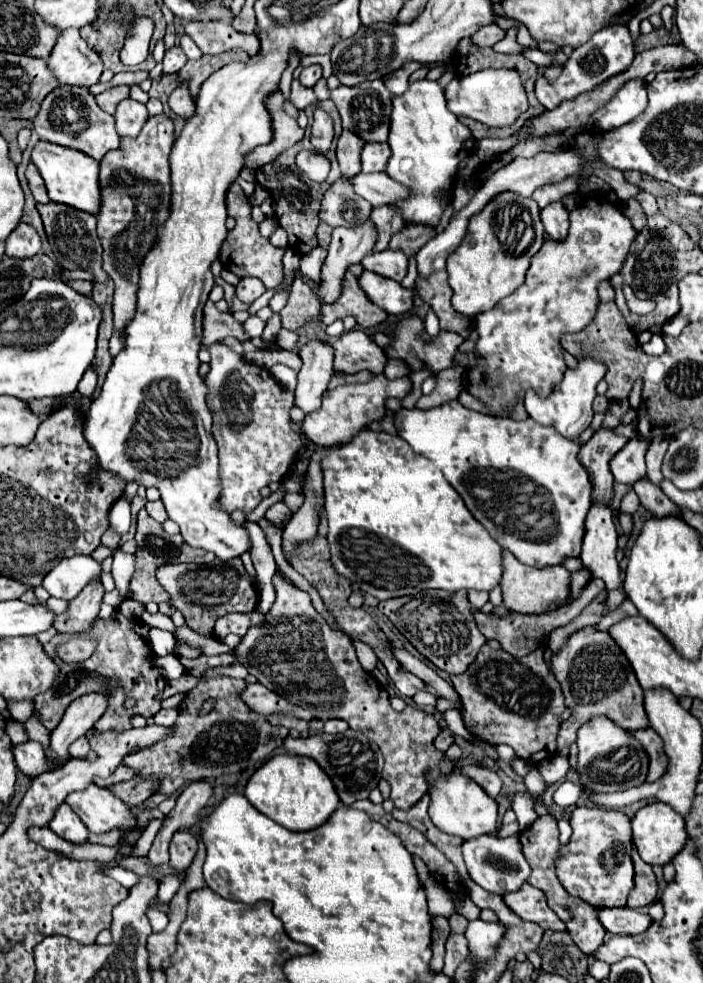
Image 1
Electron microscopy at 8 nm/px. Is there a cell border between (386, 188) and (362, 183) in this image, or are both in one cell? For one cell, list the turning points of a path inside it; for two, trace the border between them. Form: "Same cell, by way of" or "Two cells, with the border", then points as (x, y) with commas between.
Same cell, by way of (381, 187)

